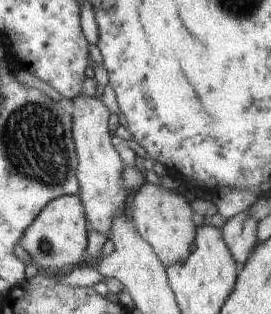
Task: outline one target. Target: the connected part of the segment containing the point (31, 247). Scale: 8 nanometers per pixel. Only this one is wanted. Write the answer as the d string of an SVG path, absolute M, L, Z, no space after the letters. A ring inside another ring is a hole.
M78 195L58 197L40 211L35 221L24 231L20 244L40 269L58 272L67 266L77 267L85 263L88 224Z

